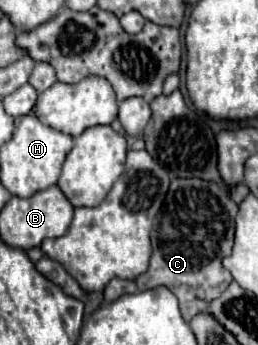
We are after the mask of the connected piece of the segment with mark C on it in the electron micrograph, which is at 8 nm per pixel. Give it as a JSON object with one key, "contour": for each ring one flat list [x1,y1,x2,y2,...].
{"contour":[[173,179,165,203,153,221,151,265,147,273,137,279,139,287,153,289,165,285,179,299,185,321,205,311,207,303,217,299,233,281,229,271,223,269,221,259,233,249,235,213,237,205,221,185,201,179]]}

